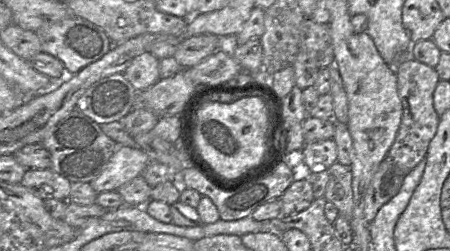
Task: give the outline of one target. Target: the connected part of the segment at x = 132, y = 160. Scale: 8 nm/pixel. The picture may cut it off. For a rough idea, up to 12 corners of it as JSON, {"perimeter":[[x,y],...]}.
{"perimeter":[[119,146],[90,184],[118,191],[151,161],[140,148]]}

